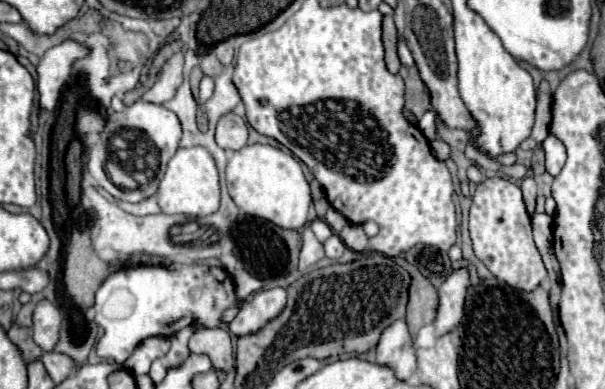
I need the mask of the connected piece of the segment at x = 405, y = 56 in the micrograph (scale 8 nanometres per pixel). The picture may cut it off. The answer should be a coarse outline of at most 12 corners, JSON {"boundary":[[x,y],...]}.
{"boundary":[[404,38],[398,40],[398,58],[404,66],[414,66],[412,52]]}

